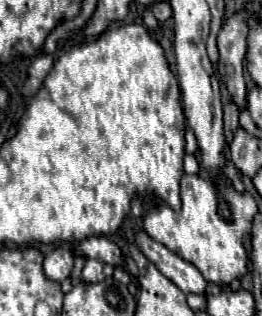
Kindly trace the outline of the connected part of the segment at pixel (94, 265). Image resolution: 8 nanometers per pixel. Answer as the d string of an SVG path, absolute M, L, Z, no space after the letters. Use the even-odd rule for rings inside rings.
M87 259L85 267L83 267L83 273L81 273L81 279L87 281L87 283L99 283L99 281L105 281L107 277L113 275L113 267L103 263L103 261L95 261L95 259Z

